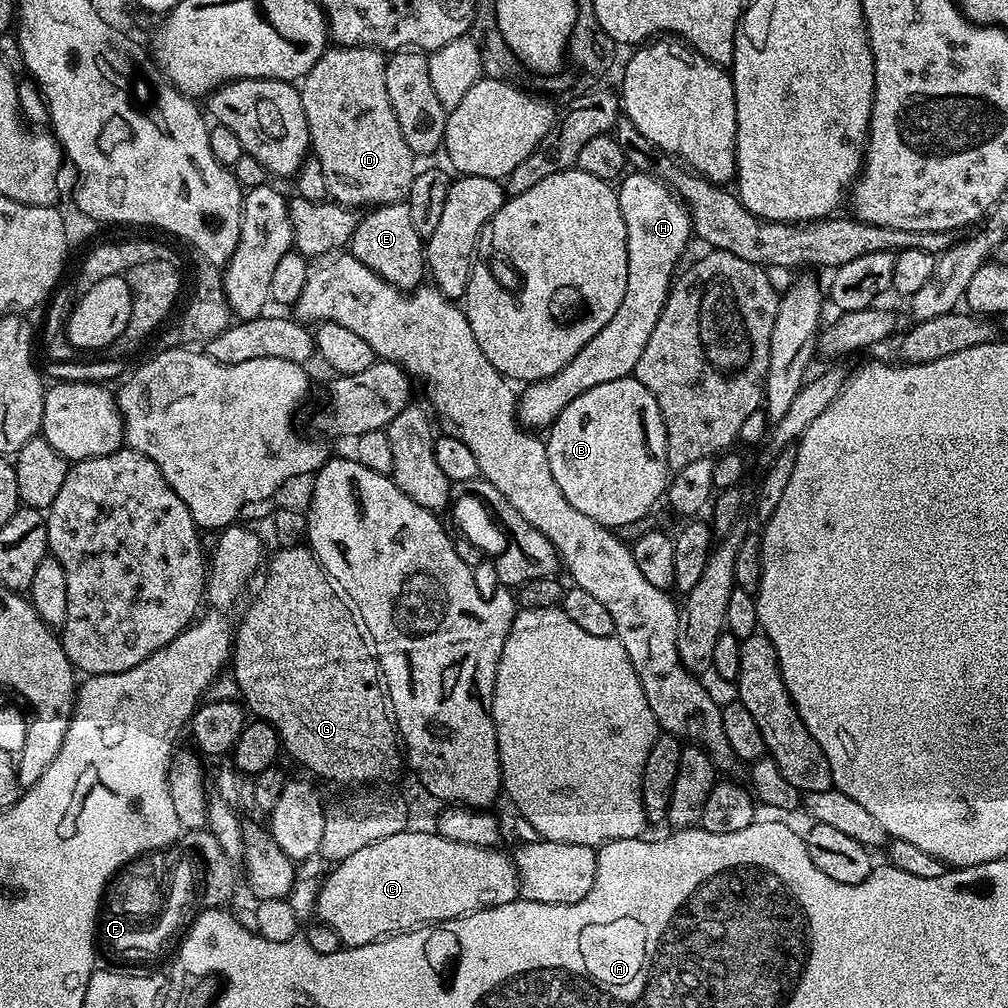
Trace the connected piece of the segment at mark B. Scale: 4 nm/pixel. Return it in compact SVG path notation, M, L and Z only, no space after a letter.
M632 376L614 382L602 382L602 386L594 386L590 390L586 390L586 394L578 394L578 398L574 398L574 402L570 402L570 406L566 406L566 410L562 410L562 414L558 414L552 427L547 429L546 443L550 474L554 474L554 482L558 482L558 490L562 490L562 494L566 494L566 502L570 502L570 506L574 506L574 510L582 510L582 514L586 514L586 518L594 518L594 522L598 522L604 528L621 530L620 528L626 527L627 524L638 523L659 500L662 500L669 485L670 469L666 458L664 419L658 410L658 402L654 402L654 394L650 394L650 390L646 390L646 386L642 386L642 382L638 382Z

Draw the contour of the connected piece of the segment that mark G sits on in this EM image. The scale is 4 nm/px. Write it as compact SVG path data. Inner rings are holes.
M297 546L294 548L280 548L277 556L267 561L268 577L264 580L264 589L260 592L260 597L249 606L241 618L240 624L234 628L234 645L230 657L230 675L236 680L239 688L239 695L246 705L247 711L257 720L264 720L280 735L280 743L283 751L288 752L305 768L313 777L321 776L324 780L329 780L332 784L368 784L364 786L380 786L383 780L392 780L402 768L402 744L398 739L396 725L392 718L390 705L386 699L386 689L384 681L380 675L380 666L376 662L373 649L354 615L347 599L338 591L332 583L324 568L318 562L318 558L307 546Z

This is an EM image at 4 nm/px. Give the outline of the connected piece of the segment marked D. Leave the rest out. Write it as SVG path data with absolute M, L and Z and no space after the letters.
M329 47L310 66L304 79L299 81L302 110L306 114L306 126L310 152L322 162L322 174L326 178L329 197L337 204L353 210L368 210L381 204L398 204L407 201L410 186L418 171L417 157L406 146L402 130L398 130L398 118L390 106L390 94L386 94L385 53L378 48Z

